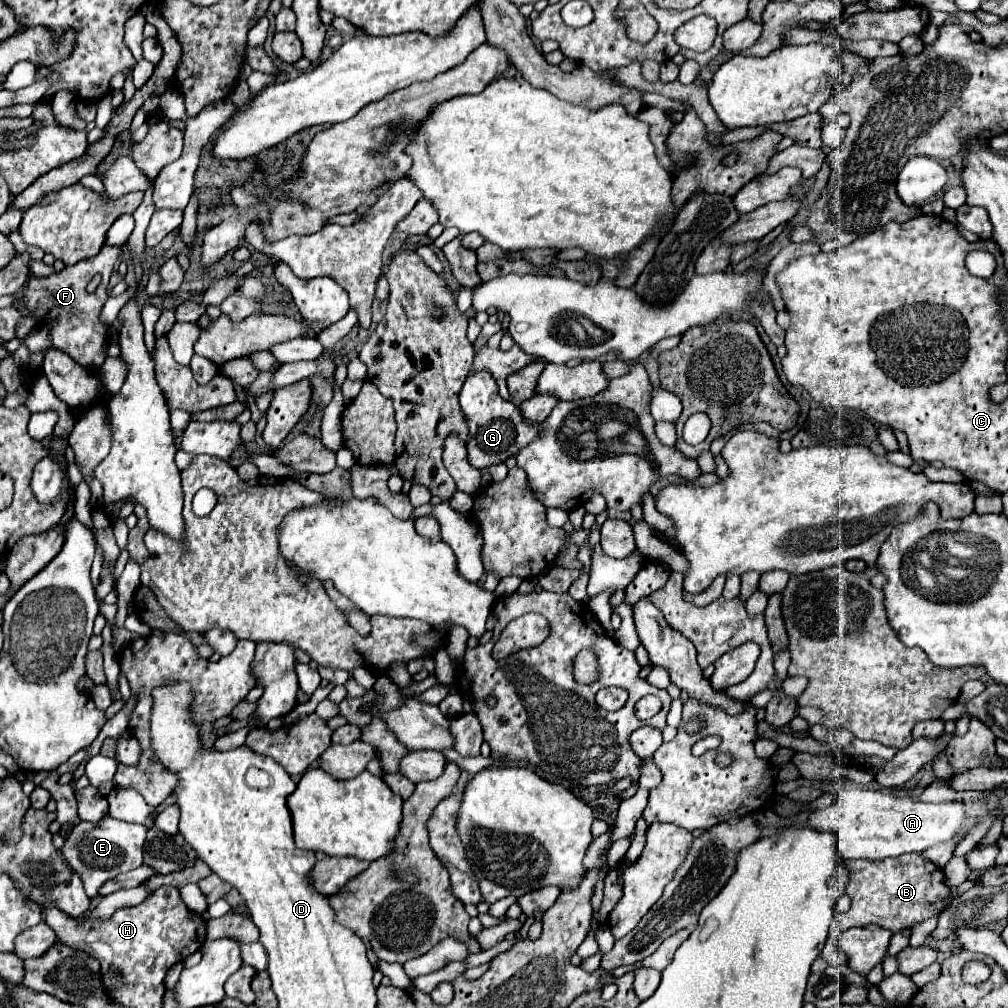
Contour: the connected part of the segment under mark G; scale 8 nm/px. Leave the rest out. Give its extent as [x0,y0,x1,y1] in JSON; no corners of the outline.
[460,374,542,470]

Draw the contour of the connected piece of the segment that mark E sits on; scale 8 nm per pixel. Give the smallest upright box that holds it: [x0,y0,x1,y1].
[62,814,146,874]

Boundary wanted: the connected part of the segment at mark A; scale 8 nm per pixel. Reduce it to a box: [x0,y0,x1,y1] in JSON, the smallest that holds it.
[804,788,974,860]

